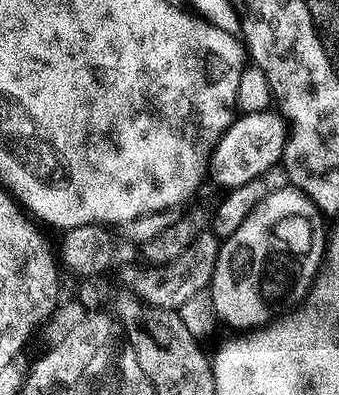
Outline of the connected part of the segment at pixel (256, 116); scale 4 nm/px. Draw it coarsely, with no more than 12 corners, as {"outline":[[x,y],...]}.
{"outline":[[241,112],[212,153],[227,191],[281,164],[279,112]]}

